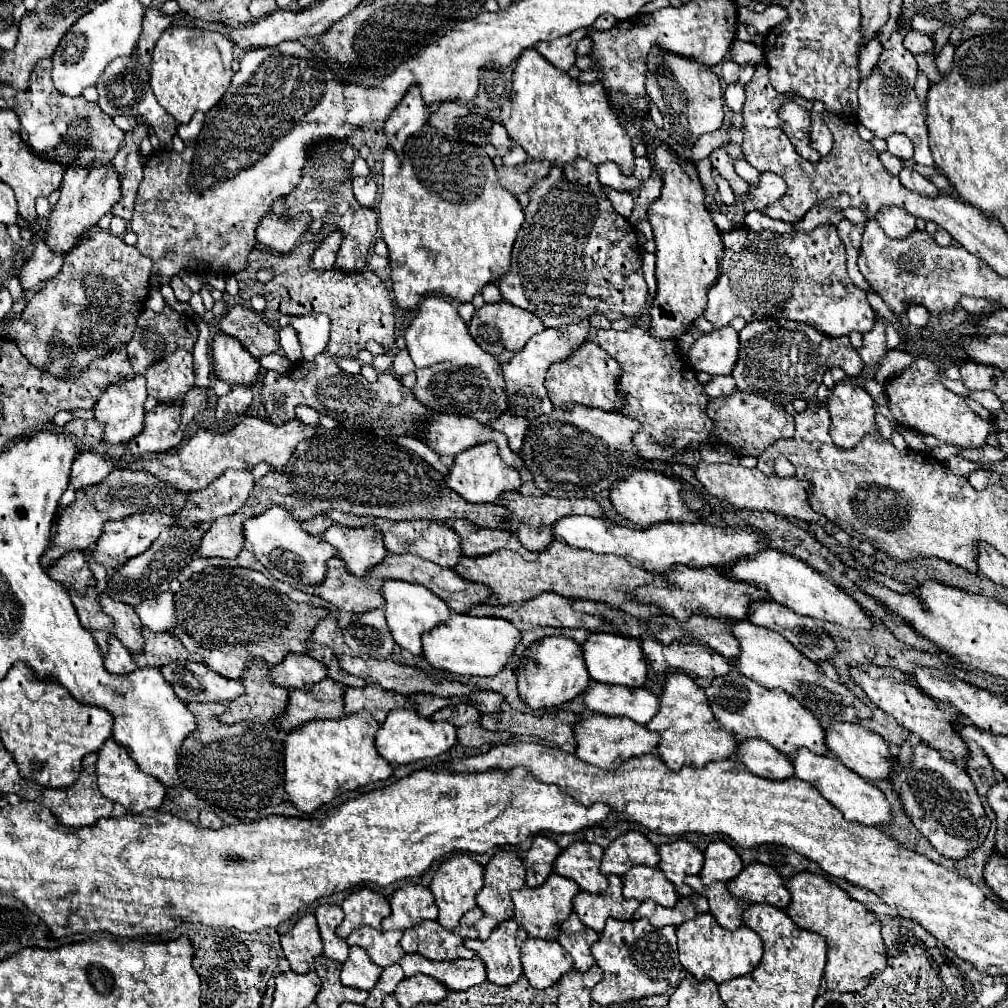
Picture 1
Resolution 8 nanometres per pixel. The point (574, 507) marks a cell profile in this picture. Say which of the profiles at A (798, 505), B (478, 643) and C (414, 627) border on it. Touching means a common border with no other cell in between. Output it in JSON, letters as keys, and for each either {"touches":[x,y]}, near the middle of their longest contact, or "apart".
{"A":"apart","B":"apart","C":"apart"}

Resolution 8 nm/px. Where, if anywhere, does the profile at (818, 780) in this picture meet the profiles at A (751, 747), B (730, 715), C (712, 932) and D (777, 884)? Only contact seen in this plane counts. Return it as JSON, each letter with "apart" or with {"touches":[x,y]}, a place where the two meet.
{"A":{"touches":[793,766]},"B":{"touches":[810,751]},"C":"apart","D":"apart"}

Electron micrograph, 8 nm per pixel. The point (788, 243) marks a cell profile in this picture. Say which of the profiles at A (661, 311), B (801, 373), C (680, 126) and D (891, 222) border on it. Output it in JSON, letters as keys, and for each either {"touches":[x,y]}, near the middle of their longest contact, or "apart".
{"A":{"touches":[718,274]},"B":{"touches":[802,323]},"C":"apart","D":"apart"}

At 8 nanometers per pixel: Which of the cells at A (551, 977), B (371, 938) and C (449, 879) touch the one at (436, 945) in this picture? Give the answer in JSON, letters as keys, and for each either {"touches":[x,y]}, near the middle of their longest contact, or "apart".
{"A":"apart","B":{"touches":[400,944]},"C":{"touches":[444,927]}}

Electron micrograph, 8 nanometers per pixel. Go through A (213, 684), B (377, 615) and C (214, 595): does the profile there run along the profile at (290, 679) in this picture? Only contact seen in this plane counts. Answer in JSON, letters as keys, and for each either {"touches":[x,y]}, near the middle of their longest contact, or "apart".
{"A":"apart","B":"apart","C":{"touches":[286,656]}}

